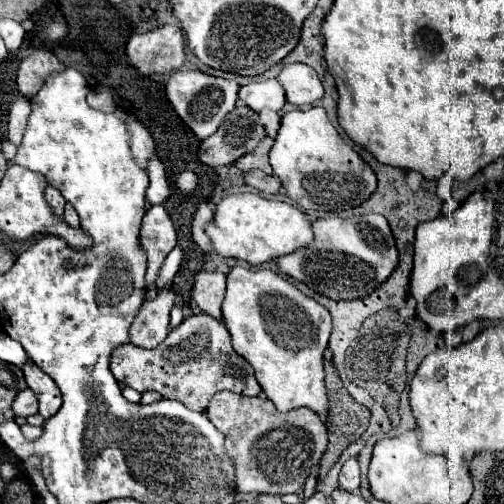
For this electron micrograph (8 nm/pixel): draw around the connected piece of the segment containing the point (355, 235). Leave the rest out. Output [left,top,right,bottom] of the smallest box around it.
[278,214,398,300]

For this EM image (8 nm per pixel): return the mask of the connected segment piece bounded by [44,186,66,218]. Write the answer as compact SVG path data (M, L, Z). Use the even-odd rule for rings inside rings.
M48 186L46 188L46 192L44 192L44 198L46 198L46 202L48 202L48 206L52 208L52 212L54 212L54 216L62 216L62 212L64 212L64 204L66 204L66 200L62 198L62 194L58 192L58 190L54 190L54 186Z

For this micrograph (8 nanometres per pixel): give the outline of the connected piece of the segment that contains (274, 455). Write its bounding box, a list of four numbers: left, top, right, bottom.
[206,392,328,496]

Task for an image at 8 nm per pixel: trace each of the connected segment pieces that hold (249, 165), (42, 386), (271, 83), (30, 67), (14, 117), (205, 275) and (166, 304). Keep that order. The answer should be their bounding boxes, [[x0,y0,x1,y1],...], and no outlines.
[[236,136,274,174],[22,358,62,418],[238,80,286,112],[16,50,64,98],[8,98,30,146],[192,270,226,320],[130,286,174,348]]

